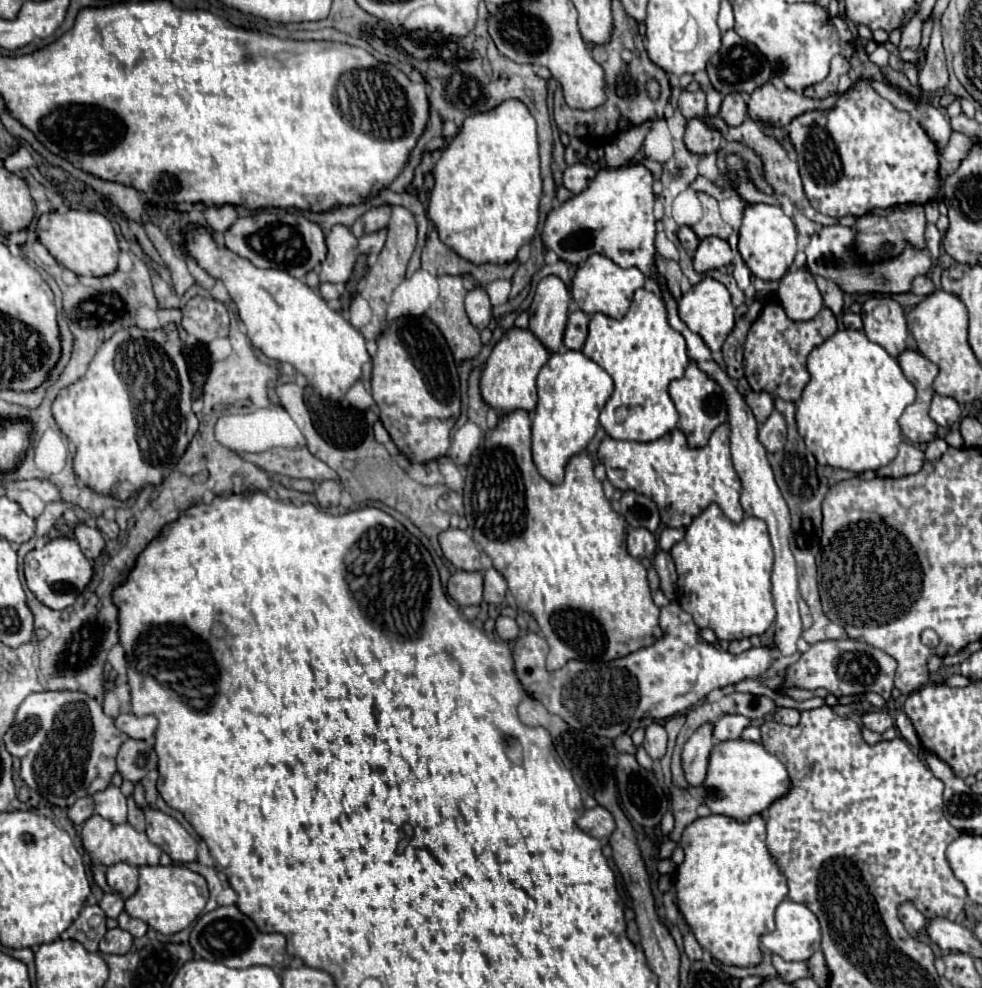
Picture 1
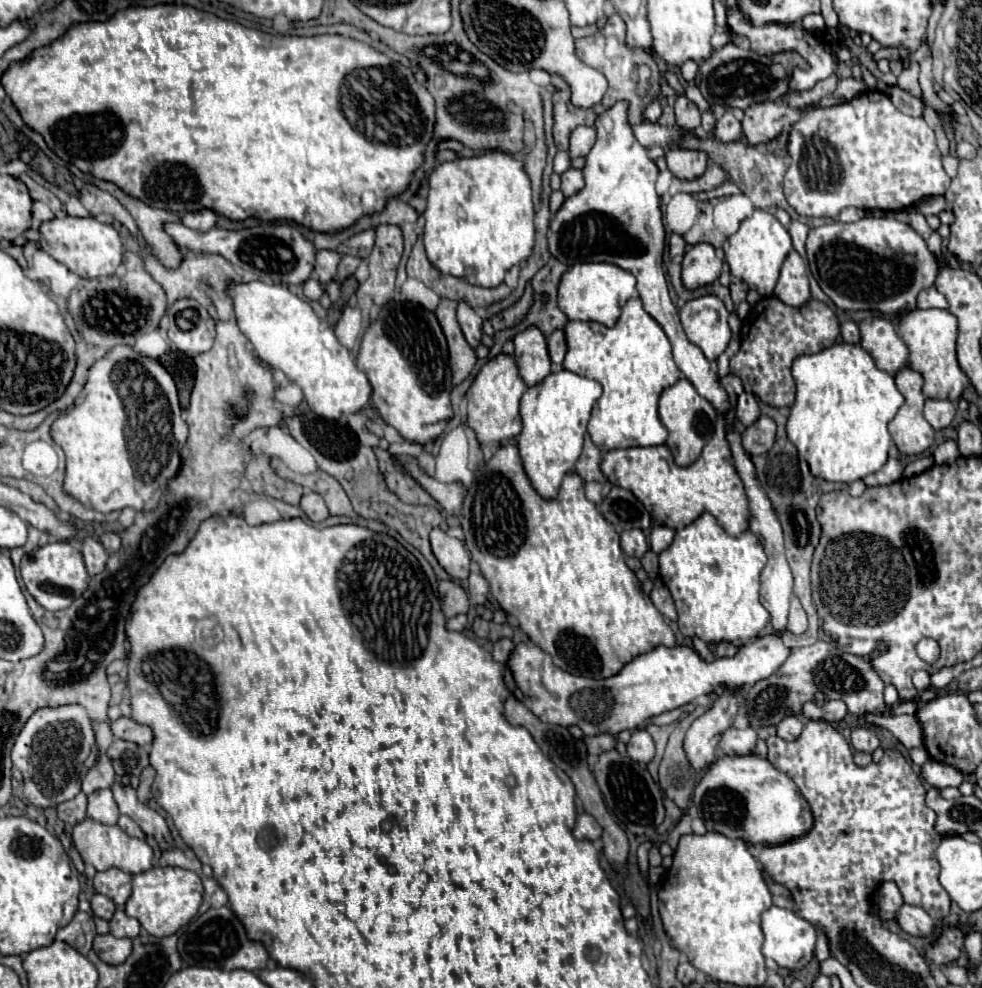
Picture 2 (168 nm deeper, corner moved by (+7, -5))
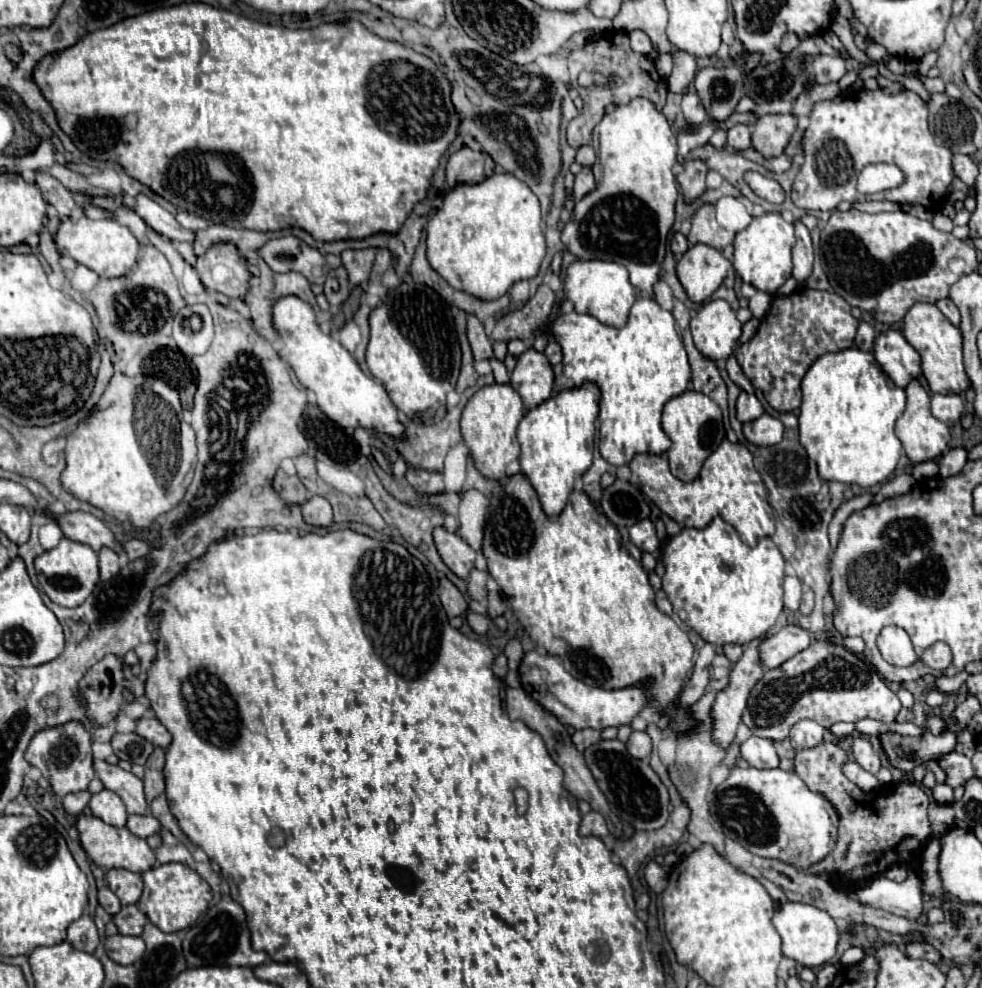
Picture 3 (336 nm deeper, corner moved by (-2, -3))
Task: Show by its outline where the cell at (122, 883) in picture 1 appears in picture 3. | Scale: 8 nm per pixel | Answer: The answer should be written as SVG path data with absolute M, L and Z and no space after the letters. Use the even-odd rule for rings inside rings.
M112 868L104 874L104 880L108 888L120 898L122 906L136 904L142 894L142 878L136 872L124 870L124 868Z

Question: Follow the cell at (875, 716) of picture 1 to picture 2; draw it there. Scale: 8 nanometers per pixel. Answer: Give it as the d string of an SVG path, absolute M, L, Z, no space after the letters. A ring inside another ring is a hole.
M861 726L851 732L851 746L853 746L853 750L873 754L879 748L879 738L871 728Z

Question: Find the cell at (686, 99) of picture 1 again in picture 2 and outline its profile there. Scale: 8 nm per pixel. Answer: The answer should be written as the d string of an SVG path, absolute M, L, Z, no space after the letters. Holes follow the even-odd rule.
M677 96L677 100L675 100L675 120L685 130L697 130L701 126L701 112L687 96Z

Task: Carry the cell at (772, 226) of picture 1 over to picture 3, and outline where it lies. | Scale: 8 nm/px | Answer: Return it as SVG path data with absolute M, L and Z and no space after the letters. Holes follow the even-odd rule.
M766 212L754 218L746 230L736 234L732 264L744 282L752 284L760 292L776 294L776 290L792 276L790 250L794 242L796 242L794 224L784 222L784 218L778 212Z

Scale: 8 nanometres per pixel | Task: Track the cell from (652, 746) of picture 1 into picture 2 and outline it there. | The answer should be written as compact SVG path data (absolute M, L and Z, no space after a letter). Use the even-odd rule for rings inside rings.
M645 728L633 730L631 740L627 742L627 754L639 764L647 764L653 758L655 744L653 744L653 738L649 736L649 732Z

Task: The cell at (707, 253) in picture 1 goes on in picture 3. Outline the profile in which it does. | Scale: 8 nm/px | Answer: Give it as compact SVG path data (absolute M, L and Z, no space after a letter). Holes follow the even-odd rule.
M694 244L678 262L676 272L688 298L692 302L704 302L724 282L730 266L730 260L726 260L716 248Z

